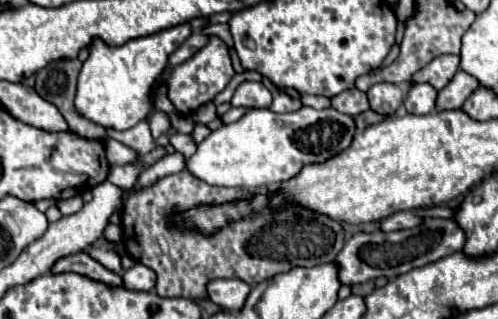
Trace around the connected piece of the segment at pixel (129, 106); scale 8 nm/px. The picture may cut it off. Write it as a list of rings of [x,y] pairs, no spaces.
[[[180,24],[168,30],[162,30],[158,34],[136,38],[126,42],[124,46],[106,46],[102,40],[94,40],[90,46],[90,56],[84,62],[80,76],[78,76],[78,88],[74,98],[76,112],[110,130],[130,130],[138,122],[146,120],[148,114],[154,110],[152,104],[152,90],[164,68],[168,66],[168,56],[190,36],[190,24]]]

